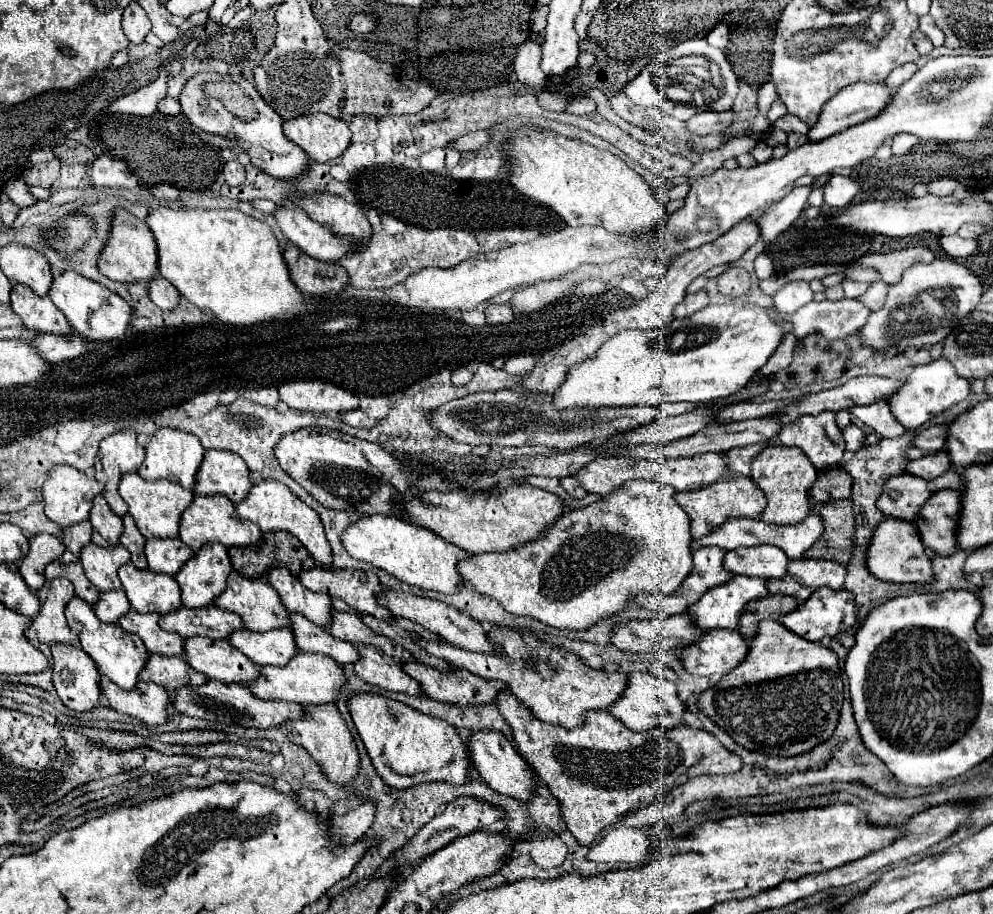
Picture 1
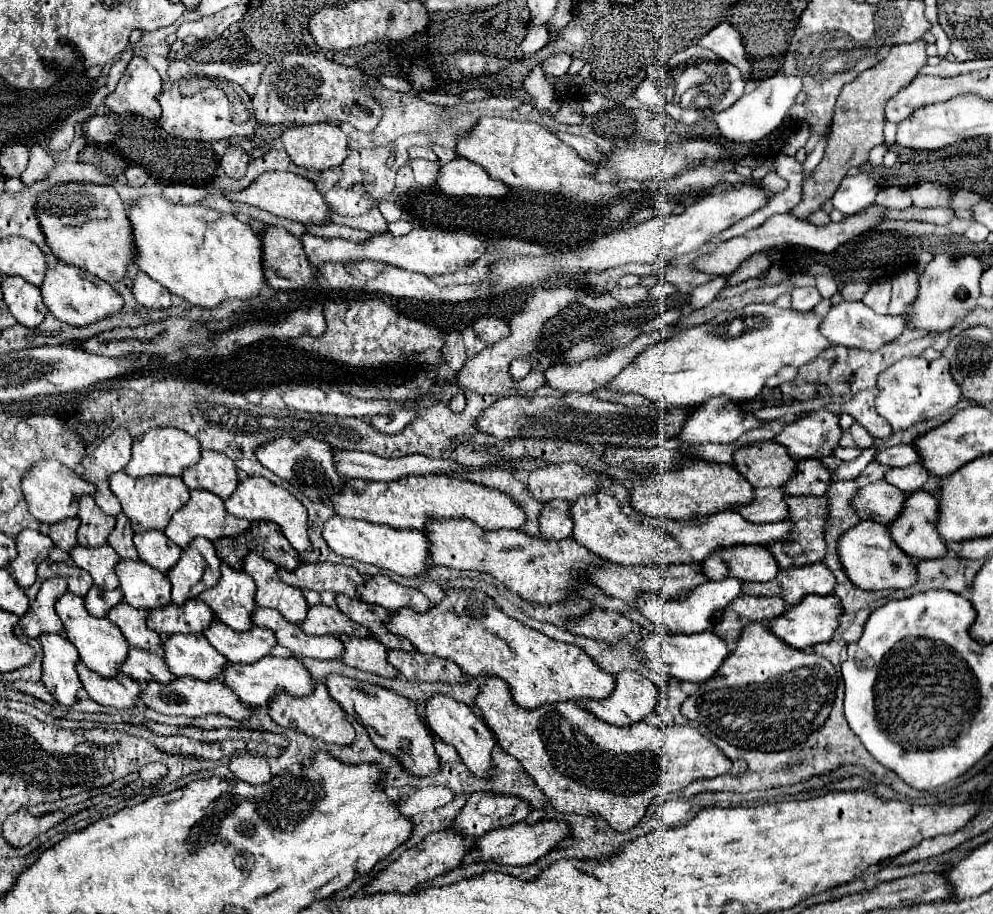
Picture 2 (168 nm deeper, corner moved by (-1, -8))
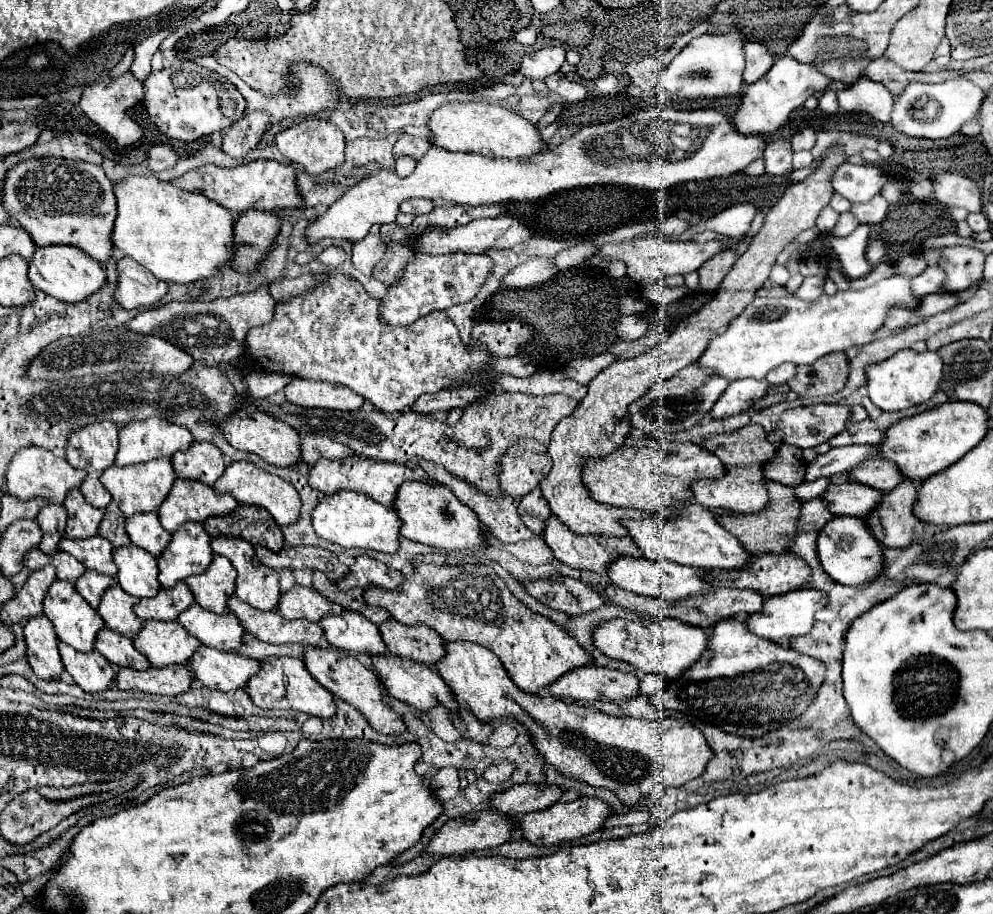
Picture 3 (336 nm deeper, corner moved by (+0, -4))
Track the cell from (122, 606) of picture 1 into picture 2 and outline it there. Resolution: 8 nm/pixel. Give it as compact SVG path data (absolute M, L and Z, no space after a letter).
M92 586L92 590L84 598L86 610L92 616L98 616L98 618L106 616L106 610L110 610L112 606L116 606L118 602L122 602L122 590L120 588L116 588L116 590L104 590L104 588Z

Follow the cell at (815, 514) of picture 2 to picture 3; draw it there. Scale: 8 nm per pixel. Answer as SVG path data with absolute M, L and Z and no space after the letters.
M767 480L767 490L769 490L769 504L761 514L749 514L749 516L731 516L731 518L721 518L719 524L731 532L735 538L741 540L741 544L753 552L753 554L781 554L787 552L789 546L793 544L793 538L797 536L797 514L801 512L803 502L793 496L793 490L789 486L781 486L777 482Z

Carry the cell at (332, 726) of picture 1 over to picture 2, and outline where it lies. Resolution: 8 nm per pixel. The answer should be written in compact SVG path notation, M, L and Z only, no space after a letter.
M316 682L312 692L308 696L292 696L284 690L276 690L274 698L270 698L268 714L274 722L278 722L282 728L296 728L298 732L304 732L312 738L324 740L328 744L350 744L354 740L354 728L348 722L344 710L338 702L334 702L322 682Z

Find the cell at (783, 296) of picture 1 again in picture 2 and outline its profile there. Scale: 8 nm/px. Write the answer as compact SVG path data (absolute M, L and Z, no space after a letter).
M814 286L794 288L794 292L792 292L792 306L800 312L812 310L820 300L822 300L822 296L820 296L818 288L814 288Z

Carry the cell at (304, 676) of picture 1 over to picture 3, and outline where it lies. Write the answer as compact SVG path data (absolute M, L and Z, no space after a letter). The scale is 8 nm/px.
M201 646L187 666L203 686L233 692L247 686L251 674L257 674L261 662L255 658L245 658L237 652L221 652Z

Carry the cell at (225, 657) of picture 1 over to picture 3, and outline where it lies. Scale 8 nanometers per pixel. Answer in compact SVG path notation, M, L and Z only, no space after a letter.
M147 620L133 644L141 650L155 668L173 664L189 664L189 658L201 648L201 642L193 638L179 622Z

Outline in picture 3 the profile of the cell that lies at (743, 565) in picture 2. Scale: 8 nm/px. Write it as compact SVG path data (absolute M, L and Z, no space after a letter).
M685 504L685 510L673 520L667 520L665 516L661 520L659 516L651 520L629 520L625 522L625 526L649 560L671 560L681 566L697 566L703 570L735 570L745 566L749 558L753 558L753 554L745 550L745 546L741 546L741 542L719 522L715 522L713 516L705 508L701 508L701 504Z

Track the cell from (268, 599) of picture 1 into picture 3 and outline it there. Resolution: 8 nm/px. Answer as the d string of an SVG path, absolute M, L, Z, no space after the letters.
M215 554L211 566L199 576L189 576L185 584L193 592L199 606L209 612L227 614L227 600L235 594L235 580L237 570L233 570L231 562L225 556Z

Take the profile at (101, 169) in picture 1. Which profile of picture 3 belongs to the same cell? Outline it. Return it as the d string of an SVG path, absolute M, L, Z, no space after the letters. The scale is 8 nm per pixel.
M153 146L147 152L147 168L151 172L163 172L171 166L175 166L177 154L169 146Z

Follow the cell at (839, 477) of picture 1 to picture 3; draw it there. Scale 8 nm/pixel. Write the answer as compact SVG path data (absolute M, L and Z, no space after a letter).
M781 444L777 458L765 464L765 478L783 486L799 486L805 482L805 466L801 448Z

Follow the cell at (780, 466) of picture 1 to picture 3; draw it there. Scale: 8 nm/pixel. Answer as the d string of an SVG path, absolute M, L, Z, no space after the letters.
M745 426L731 434L709 436L701 442L703 448L711 450L727 468L727 474L719 480L701 480L693 482L695 502L707 508L725 508L737 514L759 514L769 502L765 488L765 464L777 456L777 444L767 438L767 432L761 426Z

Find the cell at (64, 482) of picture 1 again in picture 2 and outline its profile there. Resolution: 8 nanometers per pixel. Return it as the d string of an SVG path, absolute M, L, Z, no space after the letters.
M44 458L38 460L32 468L26 470L22 476L22 494L28 504L28 512L38 520L46 524L56 524L66 518L74 518L78 514L78 498L84 494L94 494L94 486L80 478L74 470L62 466L58 460Z

